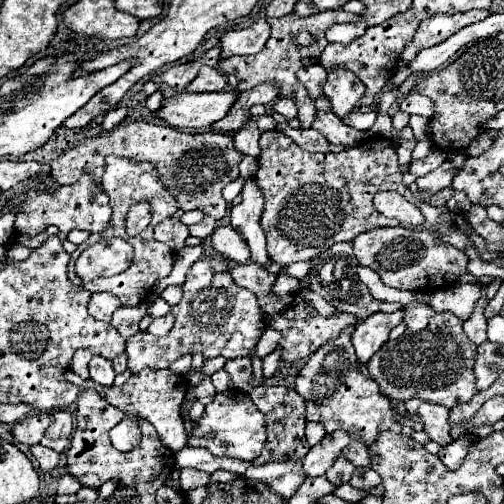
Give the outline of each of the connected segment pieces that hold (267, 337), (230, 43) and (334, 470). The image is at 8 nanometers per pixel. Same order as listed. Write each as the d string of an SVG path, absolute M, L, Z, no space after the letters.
M267 329L255 347L255 357L263 359L265 355L269 355L273 349L279 347L279 341L281 341L281 333L275 329Z
M259 19L247 29L241 31L227 31L219 43L221 43L221 59L229 59L233 55L251 55L263 49L271 33L271 27L265 19Z
M339 455L337 461L333 463L333 467L325 473L325 477L327 477L333 485L341 485L341 483L347 483L347 481L351 479L353 471L355 471L353 463L351 463L349 459L345 459L343 455Z

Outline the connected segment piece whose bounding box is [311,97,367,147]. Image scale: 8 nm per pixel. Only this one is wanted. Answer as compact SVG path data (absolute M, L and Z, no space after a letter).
M319 97L315 101L315 107L317 107L317 117L315 117L315 121L313 121L311 127L319 129L319 132L326 139L329 139L329 143L355 147L357 143L361 143L367 137L365 131L359 131L341 123L341 119L329 109L329 101L325 101L325 97Z

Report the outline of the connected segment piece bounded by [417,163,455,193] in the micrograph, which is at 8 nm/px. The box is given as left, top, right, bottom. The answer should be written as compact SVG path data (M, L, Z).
M443 163L443 165L437 167L433 173L425 175L425 177L419 177L419 179L417 179L417 187L419 187L419 189L429 189L429 191L437 193L437 191L449 187L451 181L453 181L453 177L455 177L455 175L453 175L453 171L449 169L449 163Z

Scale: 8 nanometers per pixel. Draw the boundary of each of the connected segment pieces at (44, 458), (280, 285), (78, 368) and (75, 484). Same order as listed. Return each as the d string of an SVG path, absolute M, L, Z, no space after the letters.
M33 445L31 447L31 455L37 459L41 471L51 471L59 463L59 455L53 449L47 449L43 445Z
M283 267L281 273L277 275L277 283L275 283L273 291L275 291L277 295L291 295L291 293L297 293L299 287L301 287L301 279L291 277L291 275L287 273L287 267Z
M79 349L75 355L73 355L73 361L71 361L71 371L75 371L81 379L89 379L89 371L87 371L87 365L91 361L91 351L89 349Z
M63 475L59 479L59 485L57 485L57 495L65 495L65 493L77 493L79 491L79 481L73 477L73 475Z

